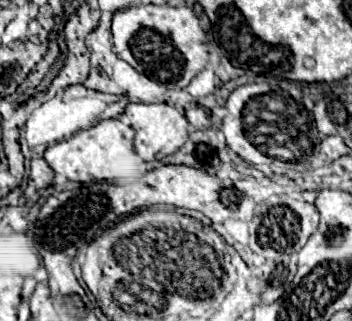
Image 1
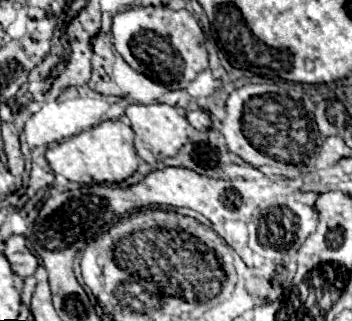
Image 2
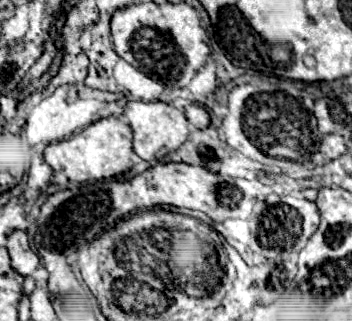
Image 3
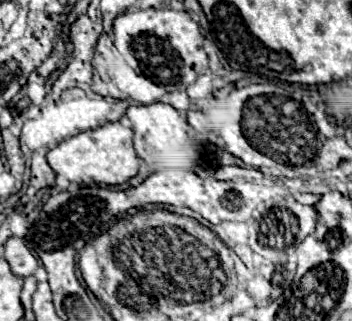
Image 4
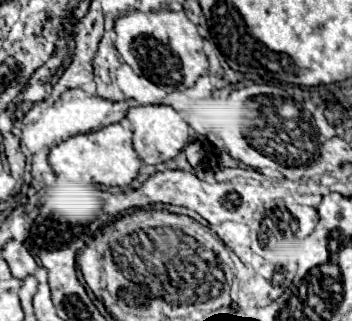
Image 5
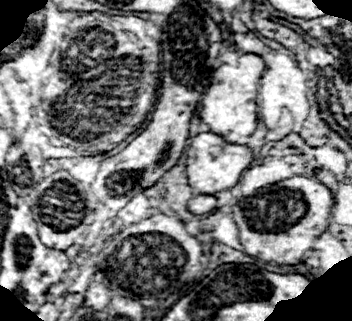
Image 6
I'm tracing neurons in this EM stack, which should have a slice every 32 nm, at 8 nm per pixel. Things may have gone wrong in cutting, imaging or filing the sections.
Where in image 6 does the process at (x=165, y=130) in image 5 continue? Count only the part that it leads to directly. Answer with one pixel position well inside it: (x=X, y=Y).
(x=212, y=166)

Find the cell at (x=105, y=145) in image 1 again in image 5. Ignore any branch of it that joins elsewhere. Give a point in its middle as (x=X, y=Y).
(x=105, y=158)

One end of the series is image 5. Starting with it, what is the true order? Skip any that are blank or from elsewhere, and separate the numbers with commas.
5, 4, 2, 1, 3, 6

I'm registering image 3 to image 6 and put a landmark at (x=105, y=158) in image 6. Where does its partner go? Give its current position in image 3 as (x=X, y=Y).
(x=215, y=220)

